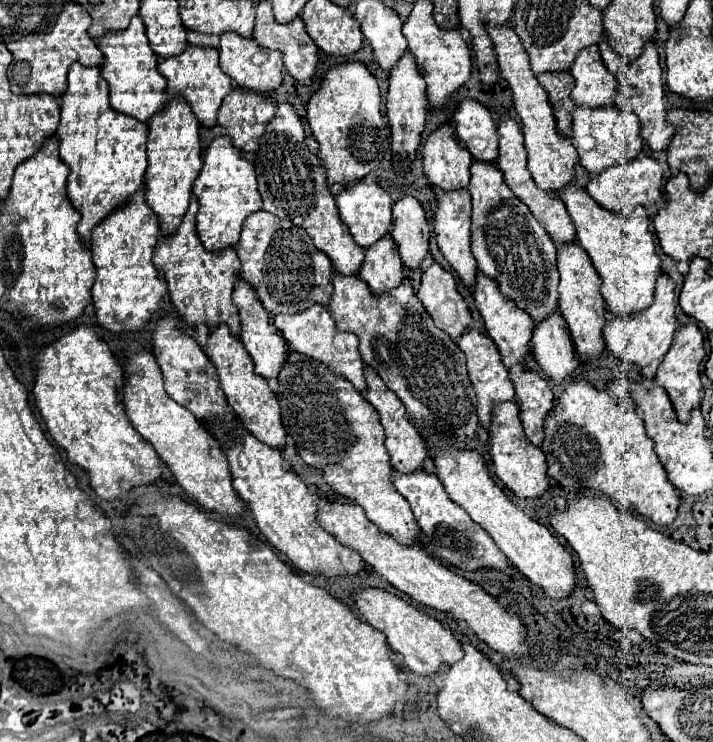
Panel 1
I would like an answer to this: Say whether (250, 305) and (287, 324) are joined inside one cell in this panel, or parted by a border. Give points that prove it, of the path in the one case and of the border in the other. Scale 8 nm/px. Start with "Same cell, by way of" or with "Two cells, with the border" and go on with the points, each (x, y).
Two cells, with the border (272, 318), (272, 322), (275, 324), (275, 327), (277, 327), (277, 329), (281, 331), (282, 336), (288, 343), (288, 348), (290, 348), (290, 350)

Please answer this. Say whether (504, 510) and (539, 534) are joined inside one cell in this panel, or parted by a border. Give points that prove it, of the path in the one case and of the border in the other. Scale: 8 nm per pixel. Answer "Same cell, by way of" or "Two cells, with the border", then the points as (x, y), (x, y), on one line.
Same cell, by way of (522, 525)

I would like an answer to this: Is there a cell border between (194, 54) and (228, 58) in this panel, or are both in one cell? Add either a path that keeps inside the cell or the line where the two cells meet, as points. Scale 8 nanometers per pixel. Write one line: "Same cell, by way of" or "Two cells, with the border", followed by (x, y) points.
Two cells, with the border (218, 48), (219, 65), (221, 66), (221, 69), (227, 75), (229, 75), (234, 85)

